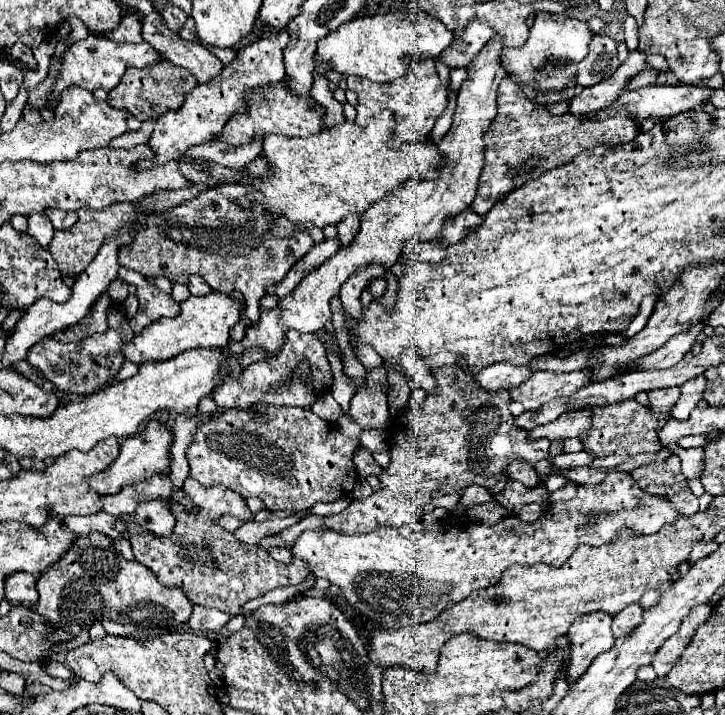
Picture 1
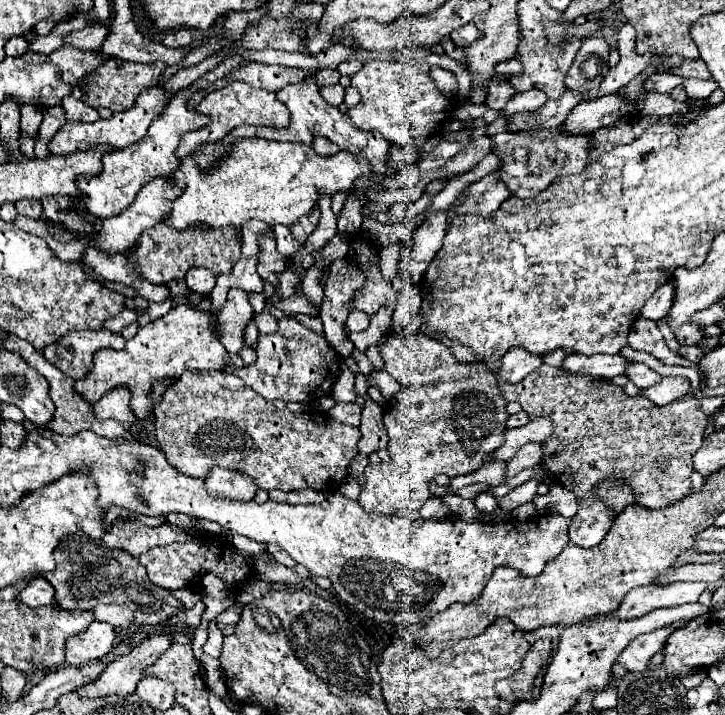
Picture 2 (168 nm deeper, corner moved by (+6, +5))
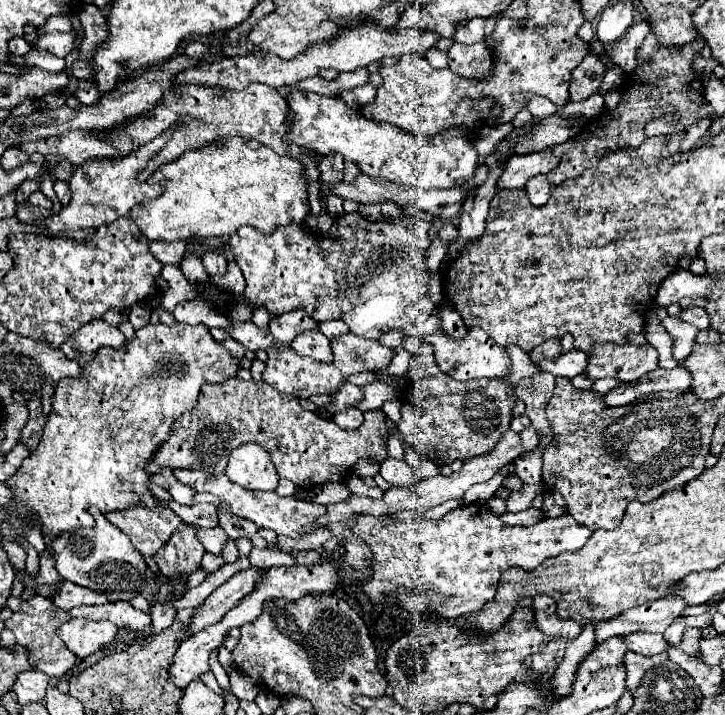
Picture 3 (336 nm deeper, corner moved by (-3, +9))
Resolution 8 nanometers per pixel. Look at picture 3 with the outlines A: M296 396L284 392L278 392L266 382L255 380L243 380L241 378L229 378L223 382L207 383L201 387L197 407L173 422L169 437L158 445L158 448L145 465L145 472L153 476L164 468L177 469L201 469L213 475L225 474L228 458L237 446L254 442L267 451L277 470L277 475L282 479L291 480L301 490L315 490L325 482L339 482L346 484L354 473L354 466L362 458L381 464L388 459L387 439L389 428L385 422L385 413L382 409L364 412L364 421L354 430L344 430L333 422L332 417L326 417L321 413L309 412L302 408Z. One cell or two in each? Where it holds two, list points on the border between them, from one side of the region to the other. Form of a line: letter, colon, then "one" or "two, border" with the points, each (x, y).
A: one

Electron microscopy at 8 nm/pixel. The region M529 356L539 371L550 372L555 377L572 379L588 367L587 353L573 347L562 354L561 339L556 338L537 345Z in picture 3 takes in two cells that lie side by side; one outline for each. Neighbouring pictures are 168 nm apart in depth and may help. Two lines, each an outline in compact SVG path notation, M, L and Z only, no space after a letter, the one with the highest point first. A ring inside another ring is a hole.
M550 339L537 345L534 350L529 353L530 359L534 363L540 362L542 359L557 359L561 356L561 339Z
M573 347L571 350L561 353L557 359L542 359L534 365L539 371L550 372L555 377L572 379L583 374L585 368L588 367L588 355Z

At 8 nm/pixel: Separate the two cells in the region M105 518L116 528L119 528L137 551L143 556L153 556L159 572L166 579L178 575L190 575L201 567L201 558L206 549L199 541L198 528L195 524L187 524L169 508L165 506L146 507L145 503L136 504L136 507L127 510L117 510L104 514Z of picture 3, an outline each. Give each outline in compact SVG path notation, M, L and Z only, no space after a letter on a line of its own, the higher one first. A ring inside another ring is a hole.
M145 503L104 515L131 540L143 557L154 557L169 543L173 532L184 526L184 521L173 510L159 505L150 508Z
M195 524L184 526L173 532L169 543L165 544L154 556L159 572L166 579L178 575L190 575L201 567L201 558L206 549L199 541Z

